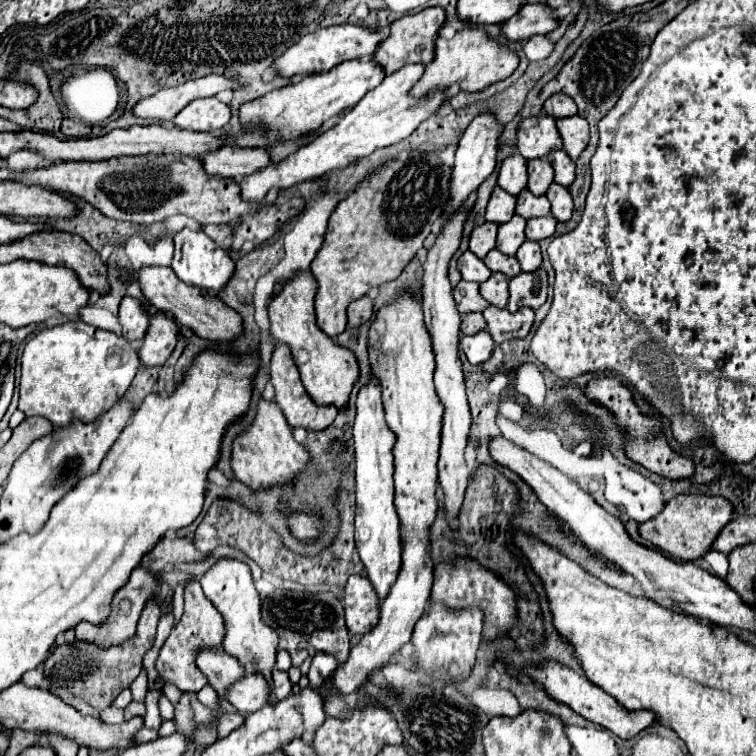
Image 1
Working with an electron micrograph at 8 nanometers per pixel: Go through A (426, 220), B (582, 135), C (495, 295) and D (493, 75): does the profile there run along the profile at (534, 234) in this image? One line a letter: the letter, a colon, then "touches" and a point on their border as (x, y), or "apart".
A: apart
B: apart
C: apart
D: apart

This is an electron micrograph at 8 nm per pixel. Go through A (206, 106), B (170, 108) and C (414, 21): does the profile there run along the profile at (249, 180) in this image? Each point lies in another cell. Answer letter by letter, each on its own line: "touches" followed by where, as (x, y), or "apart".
A: apart
B: apart
C: touches (405, 65)

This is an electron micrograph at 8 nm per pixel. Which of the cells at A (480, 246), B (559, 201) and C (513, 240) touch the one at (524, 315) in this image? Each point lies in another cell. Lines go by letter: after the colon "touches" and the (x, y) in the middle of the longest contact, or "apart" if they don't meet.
A: apart
B: apart
C: apart

